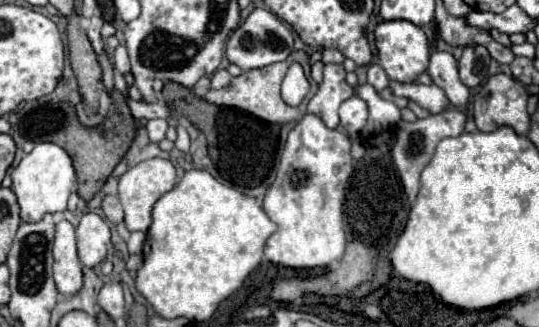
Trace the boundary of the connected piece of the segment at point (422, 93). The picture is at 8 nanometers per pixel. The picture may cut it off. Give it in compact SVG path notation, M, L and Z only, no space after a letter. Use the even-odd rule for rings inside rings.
M390 81L390 91L396 97L412 99L414 103L424 107L432 115L442 113L444 109L450 107L450 101L444 99L444 91L438 85L420 85L420 83L404 85L404 83L398 83L398 81Z

